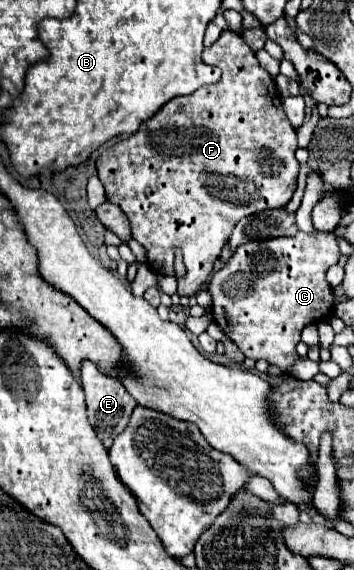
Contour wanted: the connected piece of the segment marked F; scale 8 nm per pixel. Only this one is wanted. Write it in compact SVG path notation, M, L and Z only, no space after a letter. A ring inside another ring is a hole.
M222 31L222 35L218 37L218 41L210 47L204 49L202 53L202 61L204 63L214 63L216 67L222 69L222 77L214 83L214 85L206 85L200 87L198 91L194 91L192 95L184 95L184 97L174 97L172 101L168 101L152 119L148 119L146 123L140 125L140 131L134 133L132 137L128 137L126 141L118 143L114 149L108 149L100 155L96 169L98 169L98 177L102 181L102 185L106 187L106 197L110 203L118 205L126 217L130 219L132 225L132 235L134 239L146 247L148 251L148 267L156 273L156 275L176 275L174 271L174 259L176 259L176 251L184 253L184 267L186 267L186 275L178 277L178 295L196 295L200 291L200 287L208 281L208 277L212 275L214 263L220 257L222 247L228 243L228 237L234 229L234 225L248 217L250 213L258 213L258 211L266 211L266 209L282 209L288 205L288 201L292 199L294 191L296 191L296 179L298 179L298 169L300 163L294 157L294 151L298 149L298 141L296 141L296 131L290 125L284 109L282 109L282 95L274 83L274 79L268 75L266 69L260 67L256 55L252 53L252 49L244 43L242 35L238 35L236 31Z

